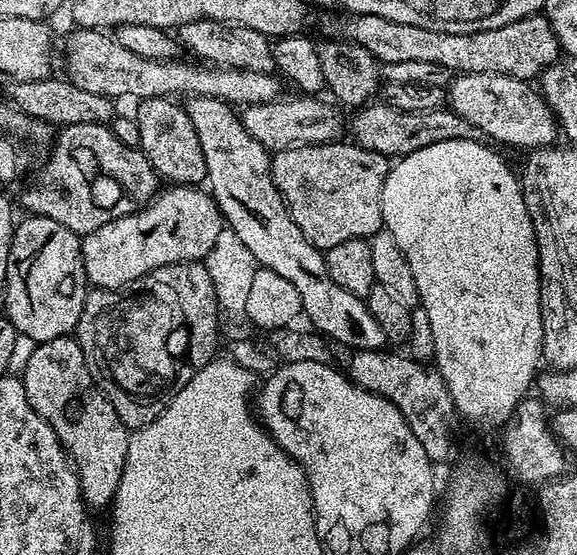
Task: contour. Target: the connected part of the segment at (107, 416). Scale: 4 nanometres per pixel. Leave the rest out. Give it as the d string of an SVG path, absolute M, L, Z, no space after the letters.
M75 335L59 336L47 340L45 344L37 344L34 354L30 354L30 362L26 362L22 379L30 406L34 406L37 414L52 427L54 434L58 434L58 442L68 453L68 458L78 474L80 493L85 504L92 510L107 509L118 490L118 482L122 482L130 429L125 424L123 415L119 411L116 413L115 406L100 393L100 388L96 385L97 377L86 362L82 346L77 342Z

